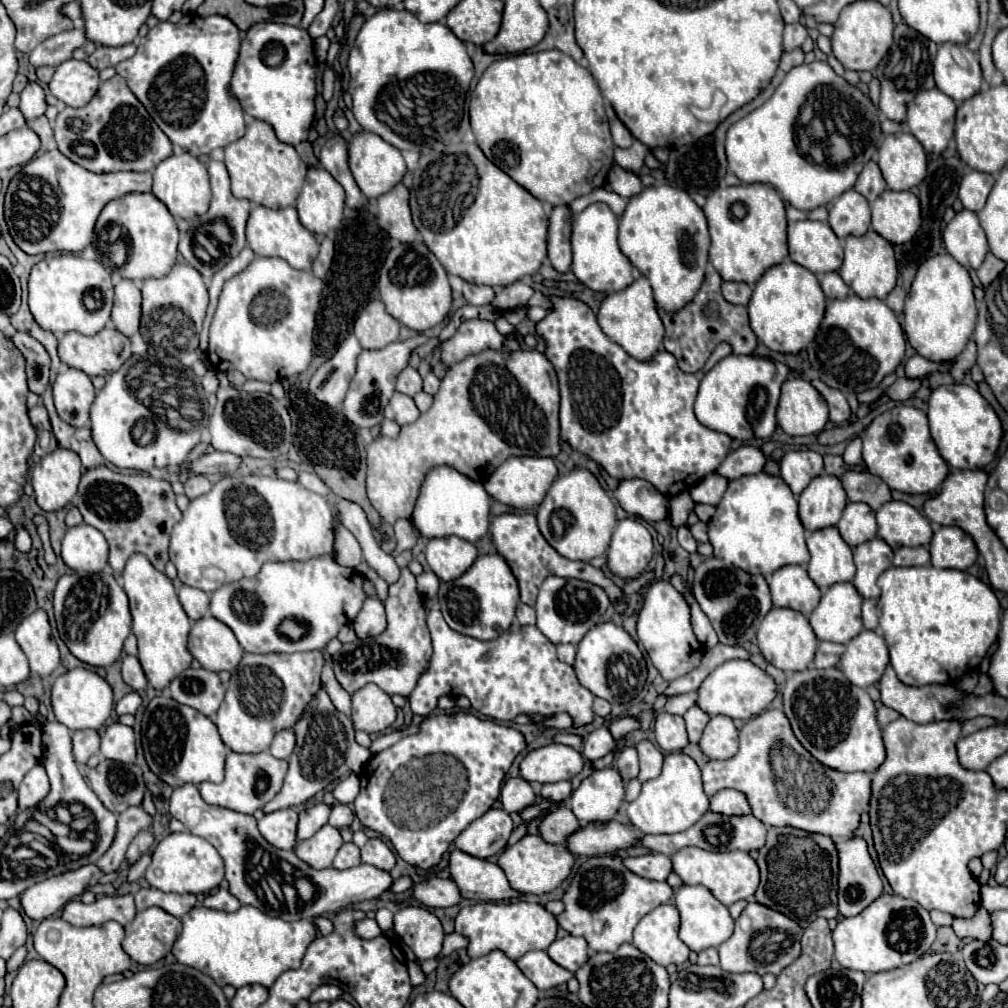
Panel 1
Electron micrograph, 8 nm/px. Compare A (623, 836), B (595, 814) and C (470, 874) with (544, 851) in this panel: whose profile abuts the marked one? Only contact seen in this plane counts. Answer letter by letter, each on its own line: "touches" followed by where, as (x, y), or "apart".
A: touches (569, 850)
B: apart
C: touches (509, 880)

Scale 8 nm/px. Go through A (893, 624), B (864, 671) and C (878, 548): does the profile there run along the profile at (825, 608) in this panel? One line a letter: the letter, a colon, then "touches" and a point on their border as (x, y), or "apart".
A: apart
B: touches (854, 637)
C: touches (856, 590)

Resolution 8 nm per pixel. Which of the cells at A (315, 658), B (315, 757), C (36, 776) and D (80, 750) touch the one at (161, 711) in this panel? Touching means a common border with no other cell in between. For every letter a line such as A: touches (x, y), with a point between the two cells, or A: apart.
A: touches (220, 735)
B: apart
C: apart
D: apart

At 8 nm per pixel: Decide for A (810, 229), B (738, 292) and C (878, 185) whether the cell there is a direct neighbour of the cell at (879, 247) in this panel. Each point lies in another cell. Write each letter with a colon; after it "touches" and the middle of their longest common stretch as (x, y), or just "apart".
A: touches (843, 256)
B: apart
C: apart

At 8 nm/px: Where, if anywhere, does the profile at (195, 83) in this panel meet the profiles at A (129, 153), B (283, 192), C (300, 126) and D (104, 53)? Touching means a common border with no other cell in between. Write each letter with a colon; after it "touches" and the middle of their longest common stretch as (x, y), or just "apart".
A: touches (146, 109)
B: touches (236, 139)
C: touches (231, 78)
D: touches (129, 57)

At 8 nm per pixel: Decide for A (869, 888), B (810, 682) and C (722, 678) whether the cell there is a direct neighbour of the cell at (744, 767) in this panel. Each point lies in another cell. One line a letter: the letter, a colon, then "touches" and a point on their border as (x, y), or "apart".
A: touches (843, 839)
B: touches (811, 753)
C: touches (756, 715)

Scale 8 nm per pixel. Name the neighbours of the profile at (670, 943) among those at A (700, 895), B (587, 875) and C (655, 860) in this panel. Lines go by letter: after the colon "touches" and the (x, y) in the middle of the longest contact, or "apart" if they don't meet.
A: touches (679, 927)
B: touches (645, 915)
C: apart

